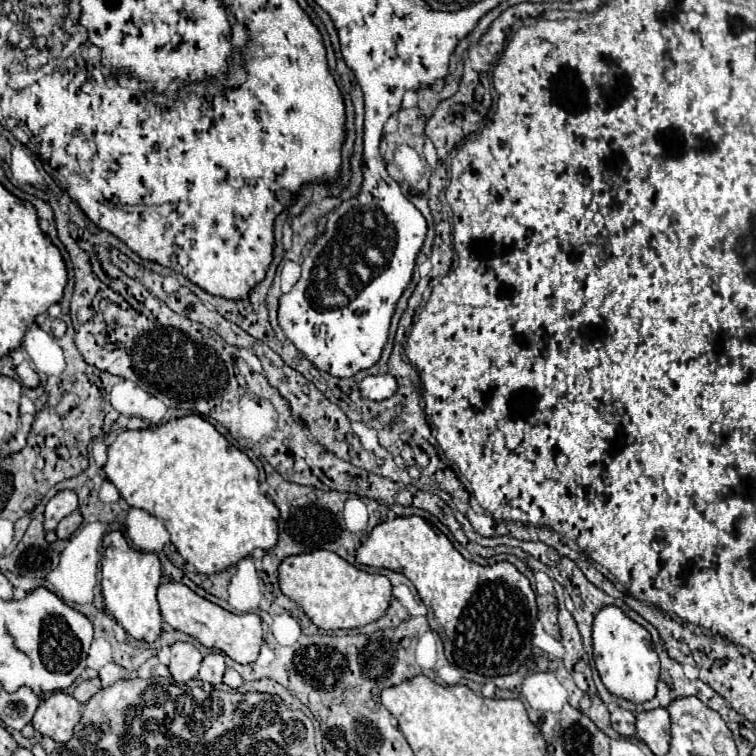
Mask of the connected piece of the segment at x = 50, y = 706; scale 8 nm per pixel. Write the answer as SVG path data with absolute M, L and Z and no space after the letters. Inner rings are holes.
M55 692L41 702L33 716L33 728L41 736L49 736L65 744L73 736L73 728L81 718L81 704L65 692Z

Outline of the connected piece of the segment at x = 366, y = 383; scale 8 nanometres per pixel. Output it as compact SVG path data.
M377 374L377 376L365 376L359 382L361 396L367 400L387 400L397 390L397 380L391 374Z

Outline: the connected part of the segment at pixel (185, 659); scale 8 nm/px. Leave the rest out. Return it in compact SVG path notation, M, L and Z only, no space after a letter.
M177 642L171 646L169 670L171 670L171 676L177 684L185 684L185 682L197 678L201 662L203 662L203 656L193 644Z

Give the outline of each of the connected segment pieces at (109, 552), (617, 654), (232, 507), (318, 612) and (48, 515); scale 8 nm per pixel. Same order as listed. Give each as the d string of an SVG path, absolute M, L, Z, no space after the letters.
M109 532L103 540L103 598L107 610L135 640L153 644L161 634L161 612L157 604L157 588L161 584L161 562L153 552L133 550L121 532Z
M605 606L595 616L593 624L593 658L605 688L619 698L643 704L657 694L659 658L651 642L651 634L617 606Z
M185 416L145 430L125 430L107 448L105 474L117 486L121 498L163 520L181 556L201 574L217 574L247 558L255 548L271 550L277 544L279 508L259 490L259 470L247 454L229 444L201 416Z
M329 550L297 554L279 566L281 592L297 602L309 620L321 630L349 630L367 626L385 616L391 602L391 582L381 574L371 574L345 562Z
M61 490L59 494L55 494L49 502L47 502L47 508L45 508L45 530L51 532L57 528L57 524L69 516L71 512L75 512L79 506L79 500L77 500L77 494L73 490Z

